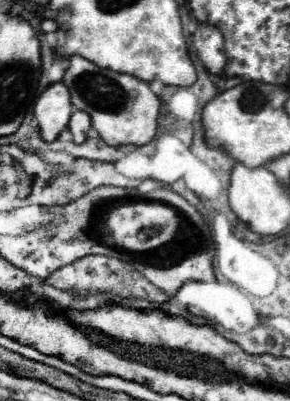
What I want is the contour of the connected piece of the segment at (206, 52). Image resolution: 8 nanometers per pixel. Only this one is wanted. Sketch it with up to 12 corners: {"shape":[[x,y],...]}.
{"shape":[[210,24],[192,36],[202,64],[220,74],[226,64],[224,36]]}

